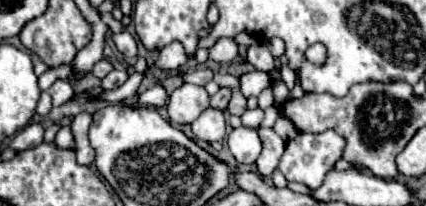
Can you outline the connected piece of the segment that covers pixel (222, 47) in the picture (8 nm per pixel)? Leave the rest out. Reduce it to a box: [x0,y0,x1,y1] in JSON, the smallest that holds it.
[210,39,238,63]

